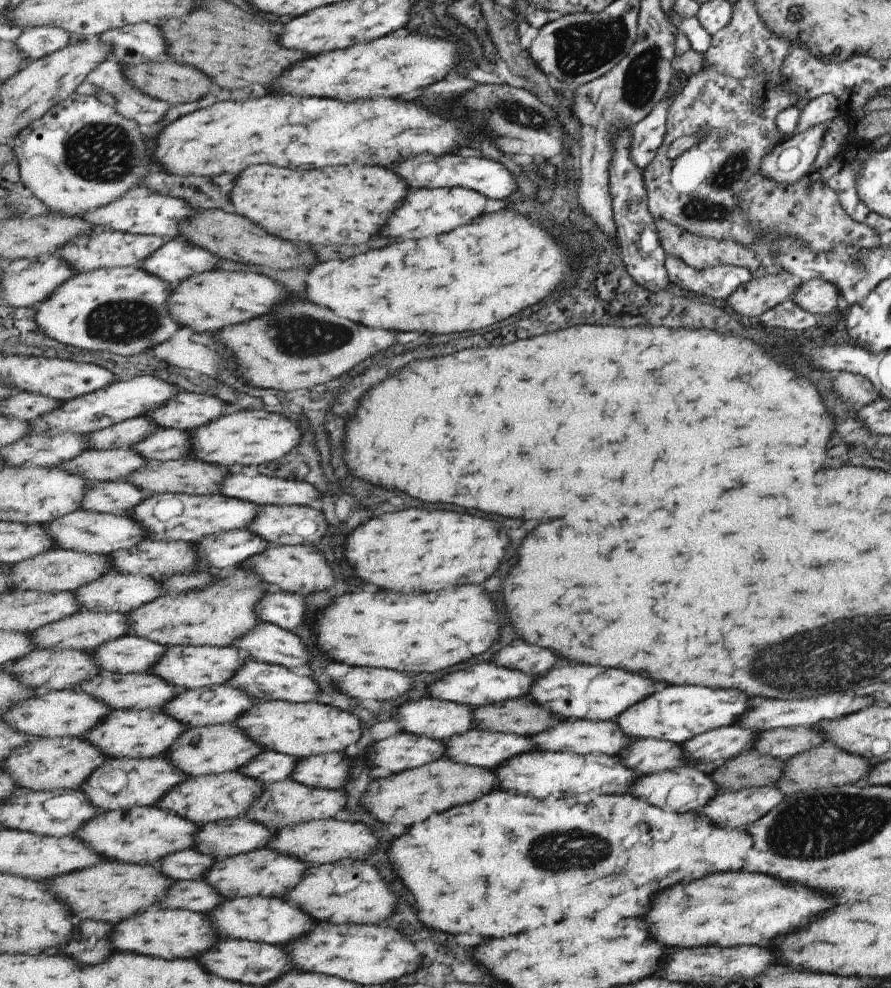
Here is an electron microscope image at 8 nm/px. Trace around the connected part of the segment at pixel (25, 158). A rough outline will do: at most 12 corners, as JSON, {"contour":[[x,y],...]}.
{"contour":[[77,93],[14,138],[20,177],[81,216],[140,186],[137,122]]}

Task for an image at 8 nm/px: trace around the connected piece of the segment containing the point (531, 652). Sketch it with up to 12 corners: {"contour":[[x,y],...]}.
{"contour":[[517,640],[491,662],[537,678],[555,666],[551,650]]}

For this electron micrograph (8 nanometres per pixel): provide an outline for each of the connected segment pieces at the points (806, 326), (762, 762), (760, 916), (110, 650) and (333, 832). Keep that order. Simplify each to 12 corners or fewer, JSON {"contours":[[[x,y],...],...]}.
{"contours":[[[791,299],[762,312],[765,328],[820,328],[818,316],[805,312]],[[749,750],[707,775],[720,791],[774,786],[781,759]],[[763,874],[659,892],[669,948],[763,944],[831,902]],[[127,633],[89,652],[100,671],[149,673],[165,645]],[[334,818],[278,830],[268,847],[310,865],[377,846],[365,824]]]}

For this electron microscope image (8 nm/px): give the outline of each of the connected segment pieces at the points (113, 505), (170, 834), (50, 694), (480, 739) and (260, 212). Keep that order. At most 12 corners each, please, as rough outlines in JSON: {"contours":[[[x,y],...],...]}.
{"contours":[[[127,480],[89,486],[82,508],[131,514],[149,494]],[[158,806],[103,811],[79,837],[103,858],[155,864],[201,828]],[[71,689],[39,690],[5,722],[35,738],[83,737],[111,706]],[[475,728],[446,741],[445,757],[495,770],[532,751],[529,737]],[[381,166],[237,178],[236,213],[305,244],[365,244],[405,203]]]}

